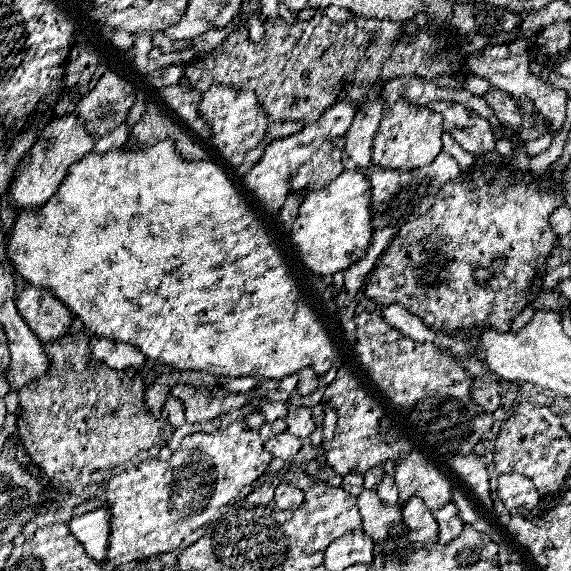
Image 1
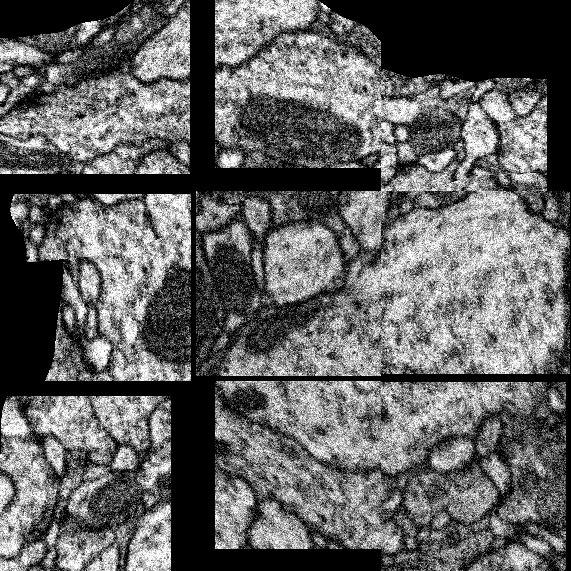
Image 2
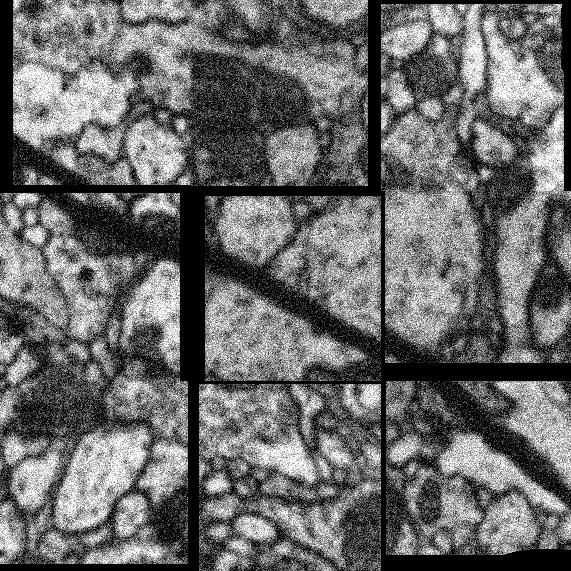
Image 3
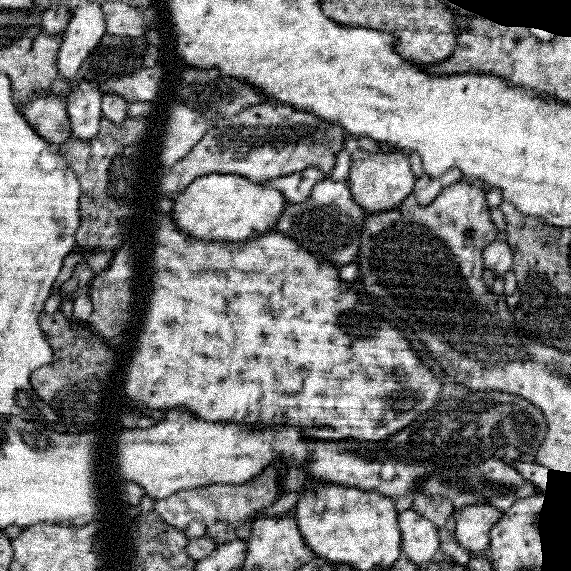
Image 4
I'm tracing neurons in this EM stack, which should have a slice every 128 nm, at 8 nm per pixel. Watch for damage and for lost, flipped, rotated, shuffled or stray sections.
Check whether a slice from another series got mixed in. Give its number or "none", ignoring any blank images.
none

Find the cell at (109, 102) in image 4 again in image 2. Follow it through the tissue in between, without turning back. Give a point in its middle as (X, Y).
(436, 161)

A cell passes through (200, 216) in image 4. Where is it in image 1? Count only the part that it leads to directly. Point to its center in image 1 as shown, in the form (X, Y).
(331, 229)

